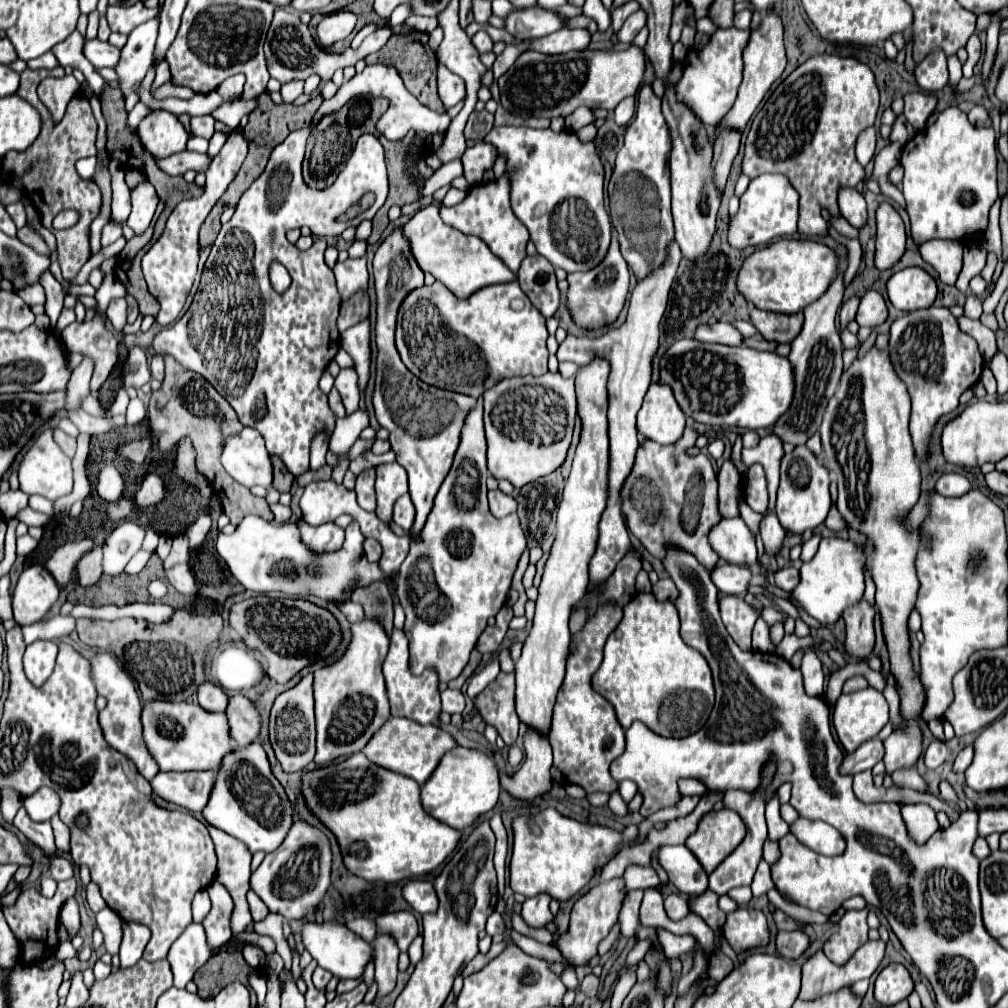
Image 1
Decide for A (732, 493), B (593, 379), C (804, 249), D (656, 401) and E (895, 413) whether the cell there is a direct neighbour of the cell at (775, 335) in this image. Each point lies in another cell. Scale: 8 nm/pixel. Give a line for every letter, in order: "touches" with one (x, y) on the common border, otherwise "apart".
A: apart
B: apart
C: touches (774, 312)
D: apart
E: apart

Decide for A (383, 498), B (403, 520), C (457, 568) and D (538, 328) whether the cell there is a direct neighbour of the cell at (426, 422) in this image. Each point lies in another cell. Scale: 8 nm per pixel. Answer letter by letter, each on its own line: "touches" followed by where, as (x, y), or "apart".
A: touches (406, 473)
B: touches (414, 510)
C: touches (445, 476)
D: touches (434, 385)

